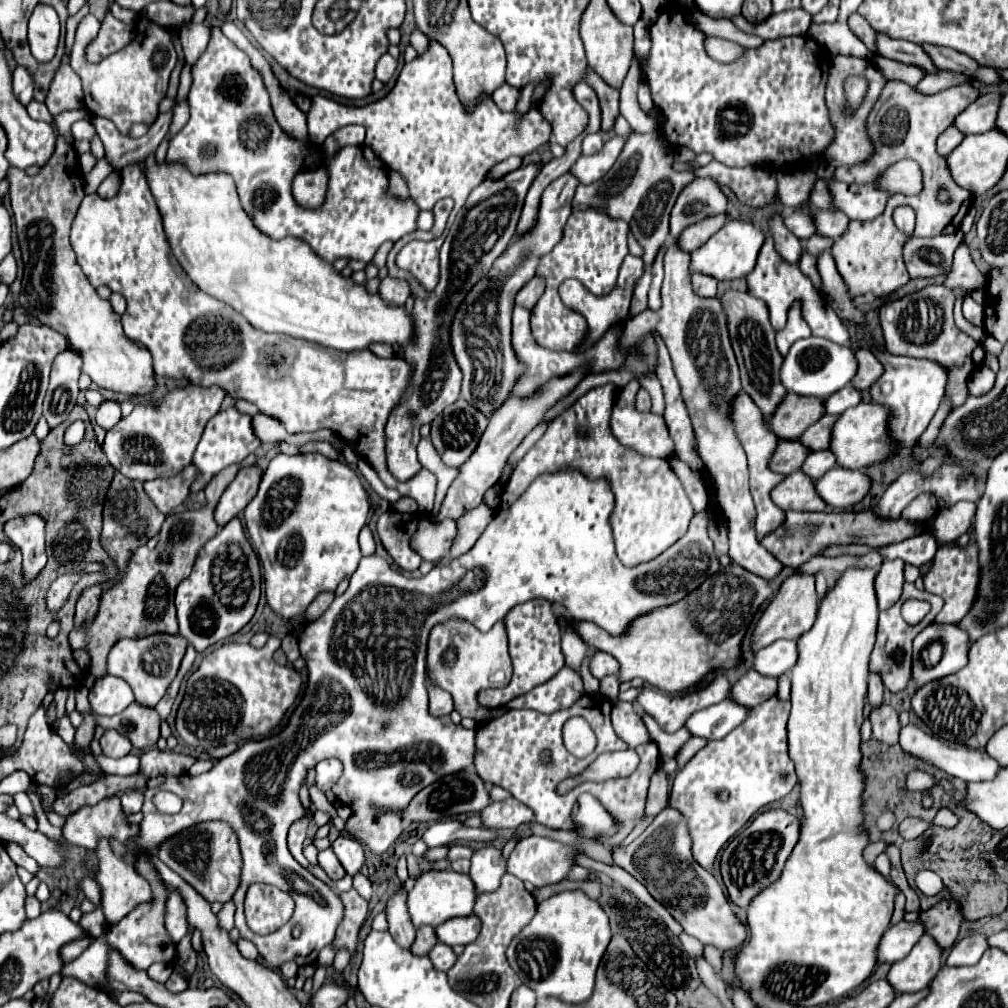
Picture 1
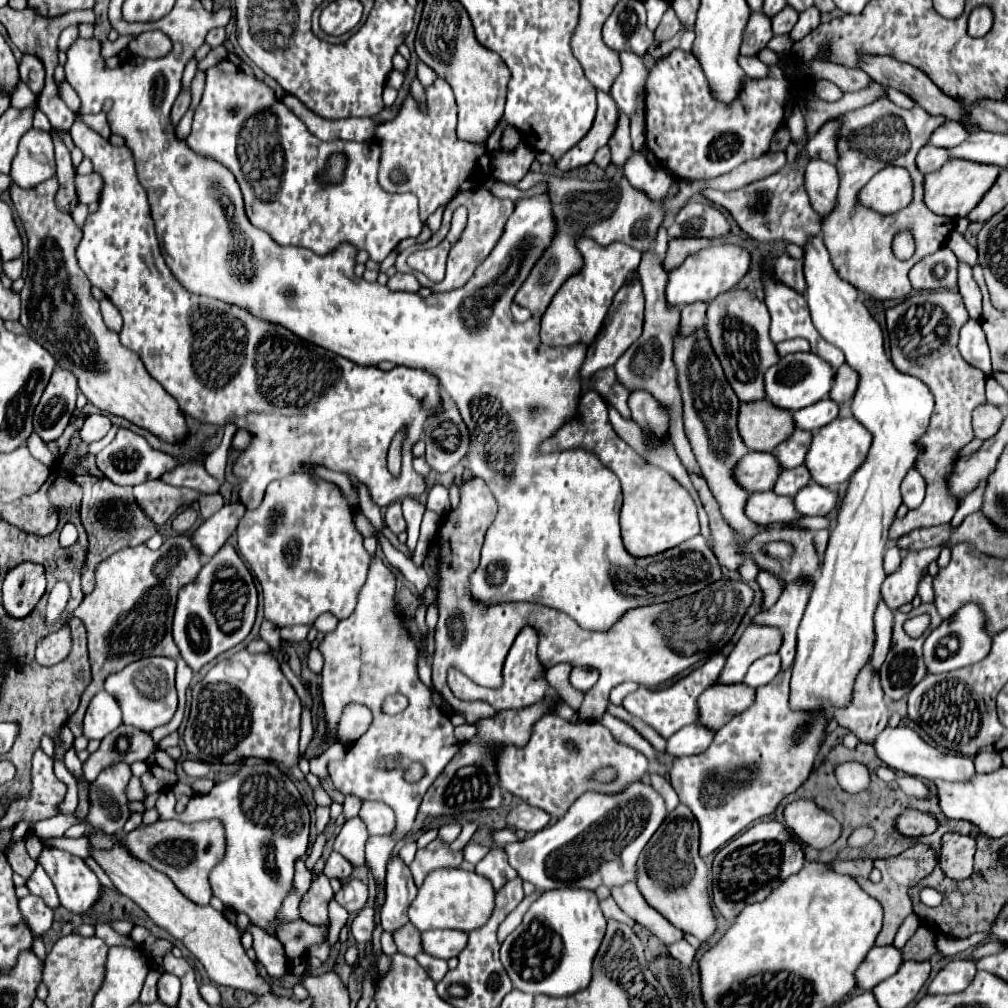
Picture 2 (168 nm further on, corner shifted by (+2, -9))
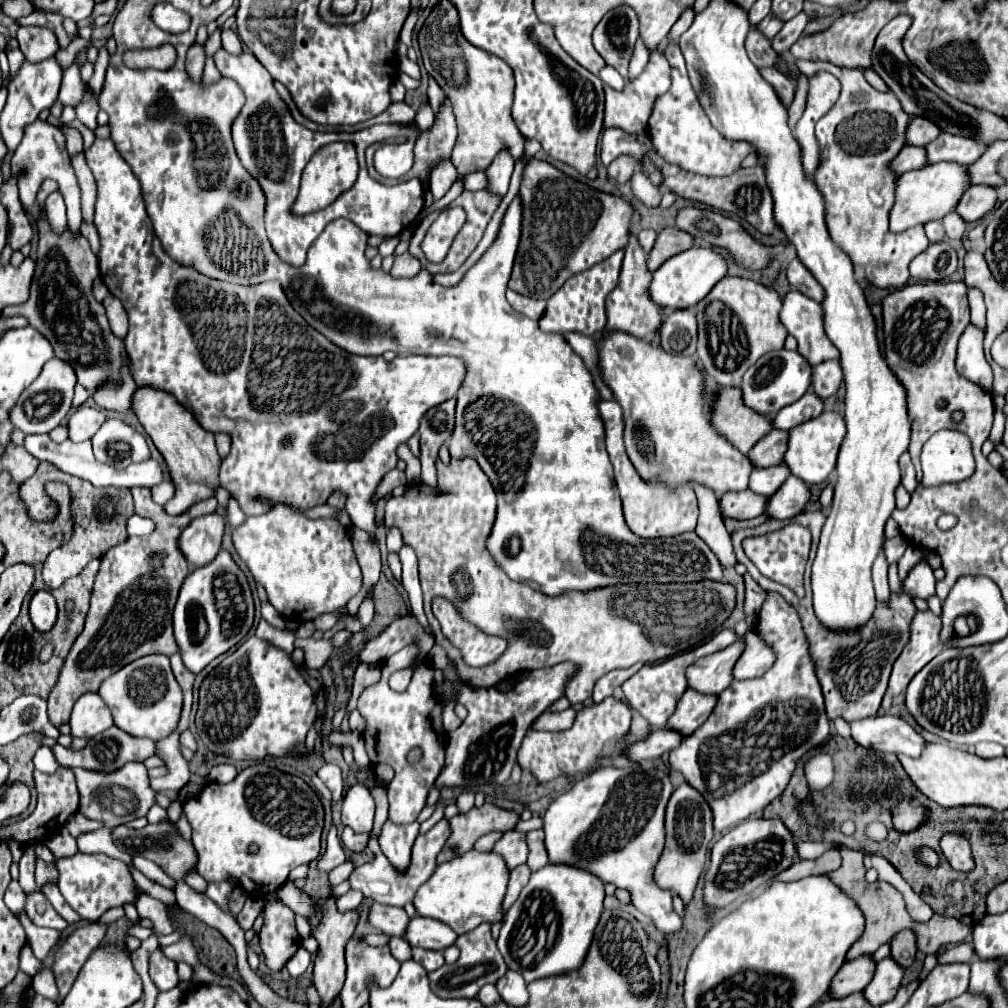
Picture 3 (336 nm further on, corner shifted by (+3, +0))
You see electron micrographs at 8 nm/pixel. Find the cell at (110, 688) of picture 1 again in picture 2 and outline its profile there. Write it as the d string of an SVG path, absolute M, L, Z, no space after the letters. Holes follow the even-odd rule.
M98 692L86 710L82 732L88 740L102 740L106 734L116 730L122 724L120 706L116 706L114 698L108 692Z

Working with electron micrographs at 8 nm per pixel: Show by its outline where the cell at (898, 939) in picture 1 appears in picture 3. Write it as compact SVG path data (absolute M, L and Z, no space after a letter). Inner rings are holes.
M863 955L863 957L857 957L855 961L847 961L833 977L831 991L829 991L831 997L839 999L855 991L863 991L871 983L871 977L875 975L875 965L877 963L873 955Z

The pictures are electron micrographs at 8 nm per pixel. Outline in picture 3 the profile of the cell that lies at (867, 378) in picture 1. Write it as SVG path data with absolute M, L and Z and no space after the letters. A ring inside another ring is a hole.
M839 359L813 367L813 391L821 399L835 395L841 383L843 383L843 371L839 365Z

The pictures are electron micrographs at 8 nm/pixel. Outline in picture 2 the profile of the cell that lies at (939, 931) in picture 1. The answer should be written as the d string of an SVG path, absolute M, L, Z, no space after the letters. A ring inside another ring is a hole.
M920 926L914 932L914 936L906 942L906 946L902 948L902 958L922 962L930 958L934 952L936 952L936 934L928 930L926 926Z

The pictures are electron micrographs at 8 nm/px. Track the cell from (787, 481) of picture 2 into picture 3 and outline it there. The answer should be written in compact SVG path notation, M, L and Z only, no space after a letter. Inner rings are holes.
M775 465L775 467L763 467L763 469L755 469L751 475L751 485L749 489L771 497L771 493L775 493L779 489L779 485L783 485L783 481L791 475L791 471L787 469L787 465Z

